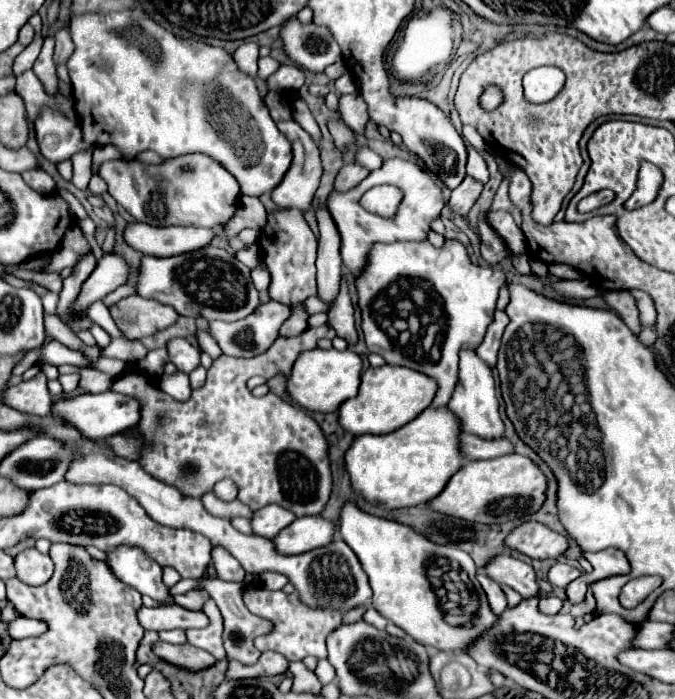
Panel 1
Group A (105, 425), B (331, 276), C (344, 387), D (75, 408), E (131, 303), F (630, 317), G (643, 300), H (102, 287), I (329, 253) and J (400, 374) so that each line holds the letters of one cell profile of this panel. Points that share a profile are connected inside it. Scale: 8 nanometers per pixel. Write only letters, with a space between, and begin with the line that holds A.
A D
B I
C
E
F
G
H
J

